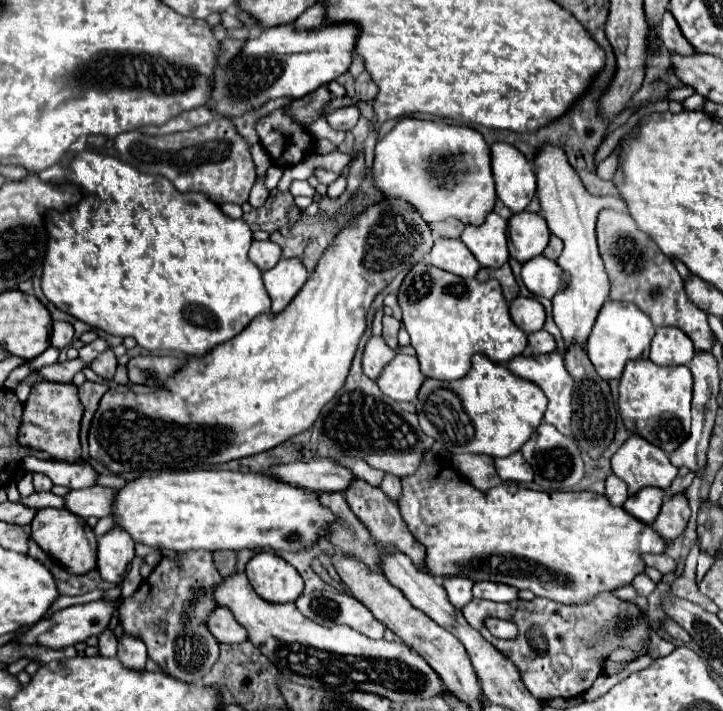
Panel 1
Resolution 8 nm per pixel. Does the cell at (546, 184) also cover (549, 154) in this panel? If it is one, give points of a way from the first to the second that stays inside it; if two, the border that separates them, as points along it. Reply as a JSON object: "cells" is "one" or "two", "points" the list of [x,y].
{"cells":"one","points":[[552,169]]}

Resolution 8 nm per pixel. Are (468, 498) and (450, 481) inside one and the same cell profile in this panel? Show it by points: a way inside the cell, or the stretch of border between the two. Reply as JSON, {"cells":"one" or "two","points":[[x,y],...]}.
{"cells":"one","points":[[456,491]]}

